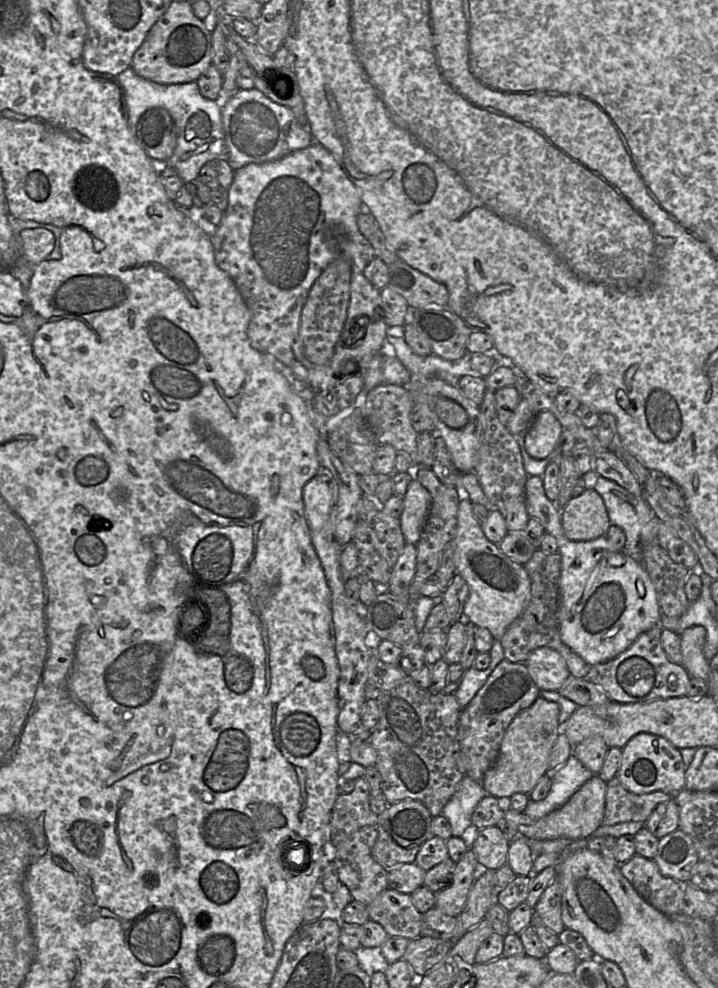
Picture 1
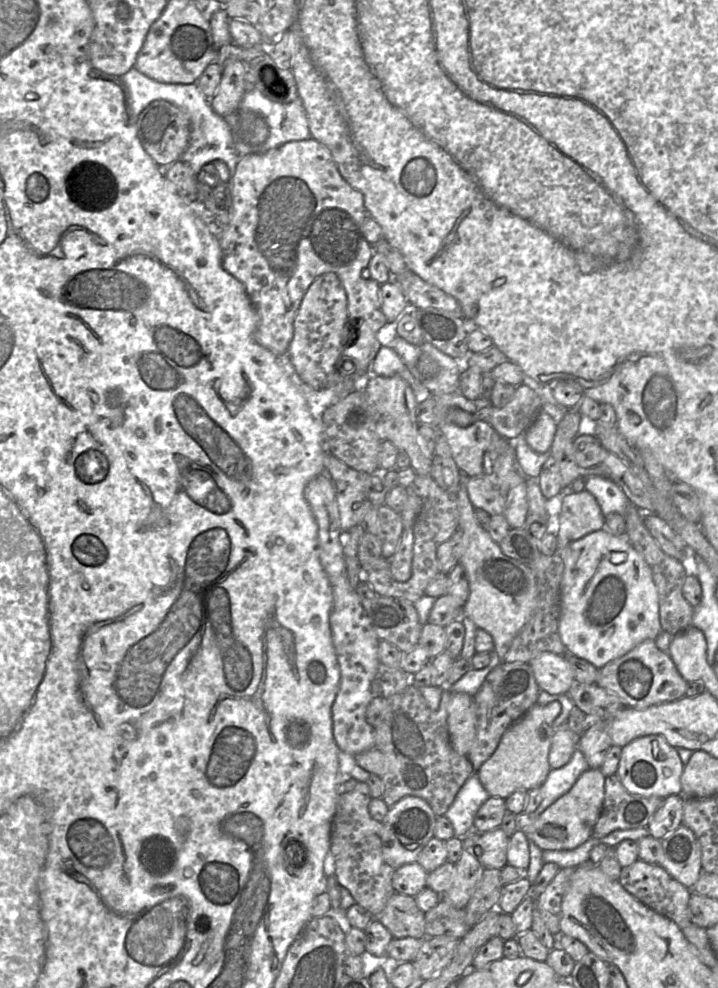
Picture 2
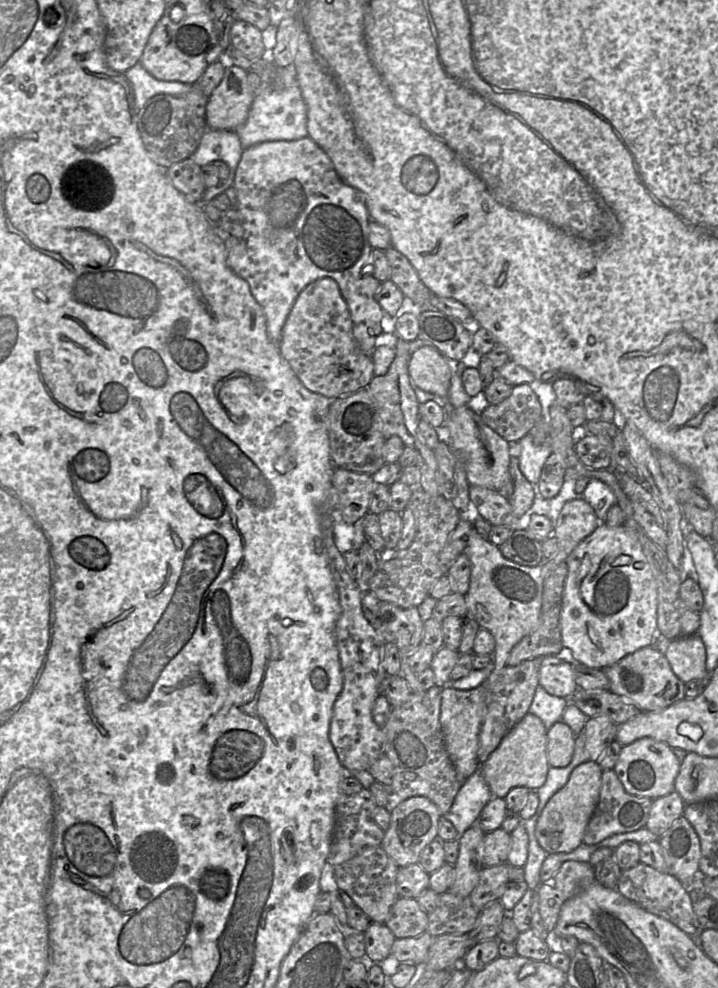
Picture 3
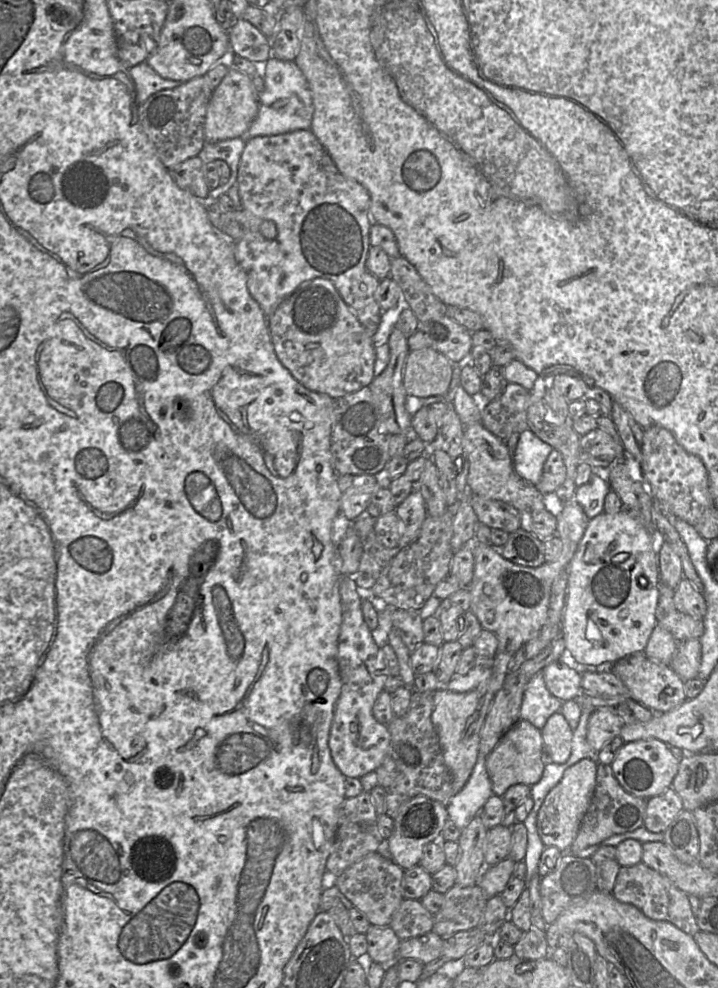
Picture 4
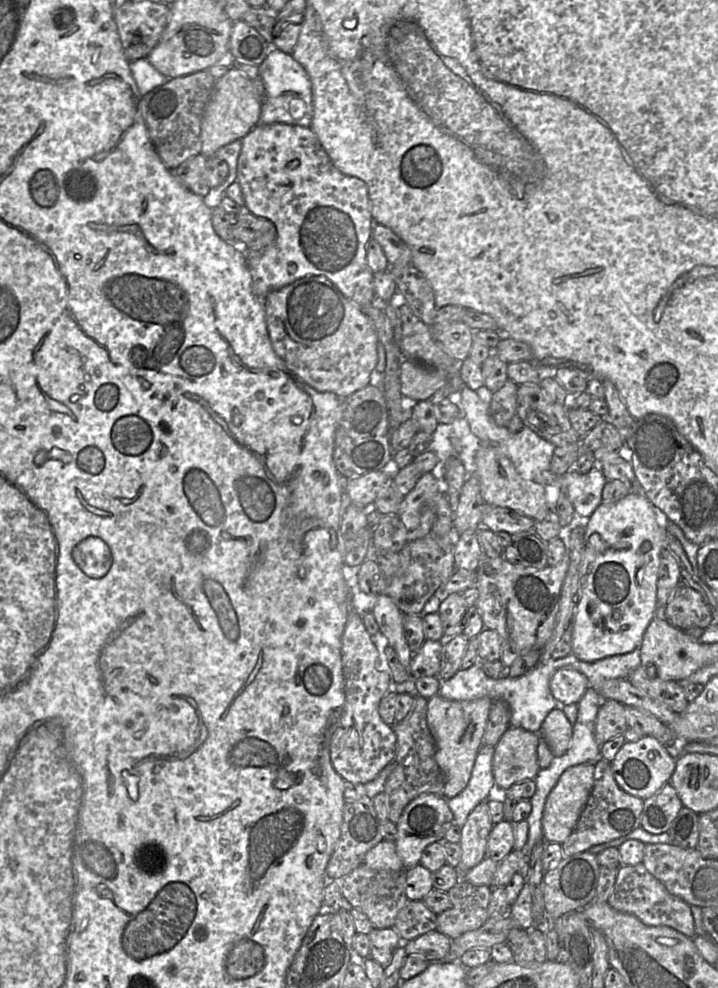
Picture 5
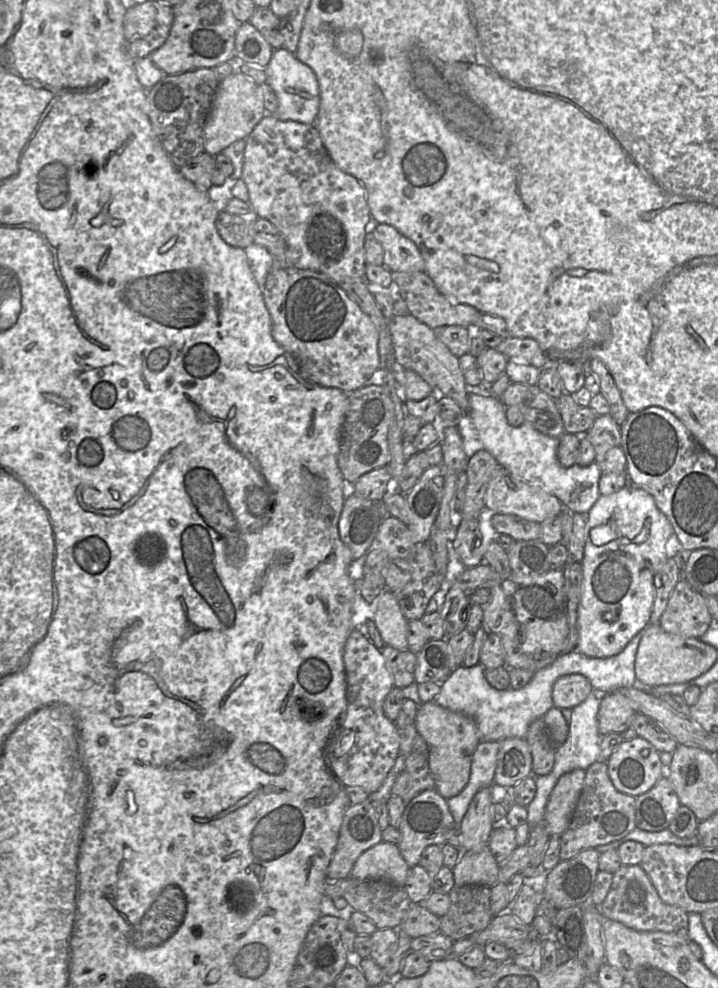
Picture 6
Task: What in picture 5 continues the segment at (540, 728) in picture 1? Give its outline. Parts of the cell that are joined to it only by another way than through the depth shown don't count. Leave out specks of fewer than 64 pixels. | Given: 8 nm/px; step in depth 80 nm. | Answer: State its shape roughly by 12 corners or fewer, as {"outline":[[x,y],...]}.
{"outline":[[509,727],[494,747],[495,786],[534,780],[539,733]]}

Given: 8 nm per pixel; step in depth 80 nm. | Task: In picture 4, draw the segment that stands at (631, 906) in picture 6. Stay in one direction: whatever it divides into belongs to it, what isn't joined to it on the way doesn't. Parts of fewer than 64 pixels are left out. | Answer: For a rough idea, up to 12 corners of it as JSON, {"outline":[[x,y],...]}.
{"outline":[[642,862],[620,867],[611,893],[692,937],[689,895]]}

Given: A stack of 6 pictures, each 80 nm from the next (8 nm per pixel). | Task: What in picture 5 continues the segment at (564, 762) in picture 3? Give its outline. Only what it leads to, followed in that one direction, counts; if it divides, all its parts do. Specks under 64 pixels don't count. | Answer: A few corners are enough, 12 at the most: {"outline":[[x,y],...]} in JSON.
{"outline":[[560,708],[545,717],[540,737],[554,757],[570,748],[573,725]]}

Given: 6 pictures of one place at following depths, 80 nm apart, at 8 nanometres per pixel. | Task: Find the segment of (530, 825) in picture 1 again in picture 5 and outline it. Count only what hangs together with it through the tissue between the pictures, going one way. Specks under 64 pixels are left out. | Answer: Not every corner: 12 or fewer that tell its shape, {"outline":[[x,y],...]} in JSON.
{"outline":[[594,763],[572,766],[549,793],[542,815],[547,843],[576,827],[594,782]]}

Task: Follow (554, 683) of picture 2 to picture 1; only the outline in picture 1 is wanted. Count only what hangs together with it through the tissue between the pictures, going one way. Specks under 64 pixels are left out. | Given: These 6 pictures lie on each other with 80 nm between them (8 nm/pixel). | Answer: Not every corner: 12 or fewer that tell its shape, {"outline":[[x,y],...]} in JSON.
{"outline":[[549,647],[525,665],[540,691],[558,691],[570,677],[564,658]]}

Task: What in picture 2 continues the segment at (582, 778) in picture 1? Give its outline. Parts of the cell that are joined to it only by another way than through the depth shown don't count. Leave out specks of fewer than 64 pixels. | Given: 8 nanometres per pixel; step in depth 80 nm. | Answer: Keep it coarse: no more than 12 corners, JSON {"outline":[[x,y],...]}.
{"outline":[[577,748],[565,766],[551,769],[534,812],[517,815],[518,828],[534,822],[589,768]]}

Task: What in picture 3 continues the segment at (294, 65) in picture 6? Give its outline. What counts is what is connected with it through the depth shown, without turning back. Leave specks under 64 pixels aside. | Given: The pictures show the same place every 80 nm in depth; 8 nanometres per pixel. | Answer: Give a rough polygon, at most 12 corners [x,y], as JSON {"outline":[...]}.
{"outline":[[295,72],[282,90],[260,89],[235,132],[243,150],[306,137]]}

